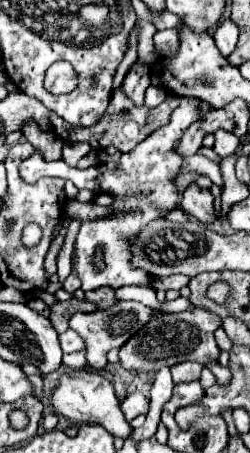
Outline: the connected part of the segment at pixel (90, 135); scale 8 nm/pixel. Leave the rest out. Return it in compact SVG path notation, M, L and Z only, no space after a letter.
M119 88L115 94L113 94L113 100L109 104L109 110L105 110L105 114L101 116L99 122L95 122L91 128L75 128L69 132L69 140L67 140L67 130L69 130L69 124L59 118L57 114L51 114L51 124L53 124L53 130L55 134L61 136L61 140L65 142L87 142L91 144L93 150L101 150L101 148L107 148L107 146L115 146L119 148L121 152L129 152L133 150L143 138L147 138L153 130L157 130L159 126L167 124L167 118L171 116L171 112L175 110L175 106L179 104L179 98L177 96L167 96L167 100L157 106L157 108L147 108L147 106L135 106L129 98L125 98L123 90Z

